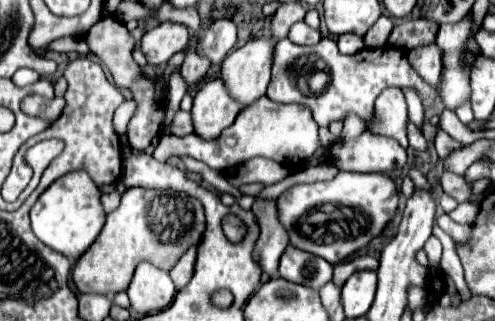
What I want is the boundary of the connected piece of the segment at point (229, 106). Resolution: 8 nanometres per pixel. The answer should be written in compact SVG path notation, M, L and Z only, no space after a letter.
M221 78L201 86L191 108L193 130L201 138L217 138L237 118L241 106L227 94Z

